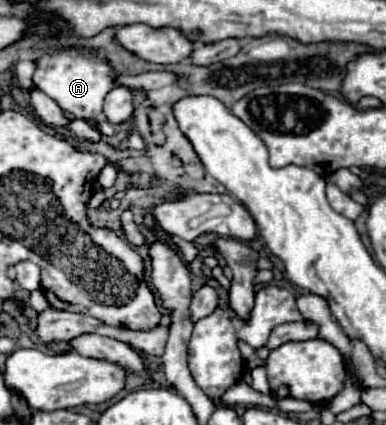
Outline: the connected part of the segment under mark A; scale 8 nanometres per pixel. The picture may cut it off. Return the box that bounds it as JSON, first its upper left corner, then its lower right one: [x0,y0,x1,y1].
[34,53,116,121]

